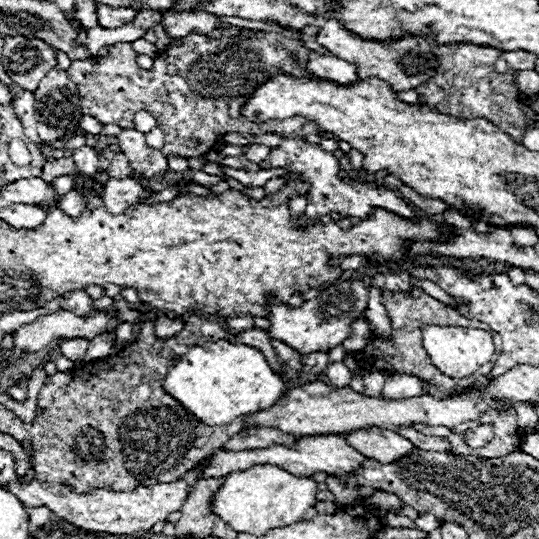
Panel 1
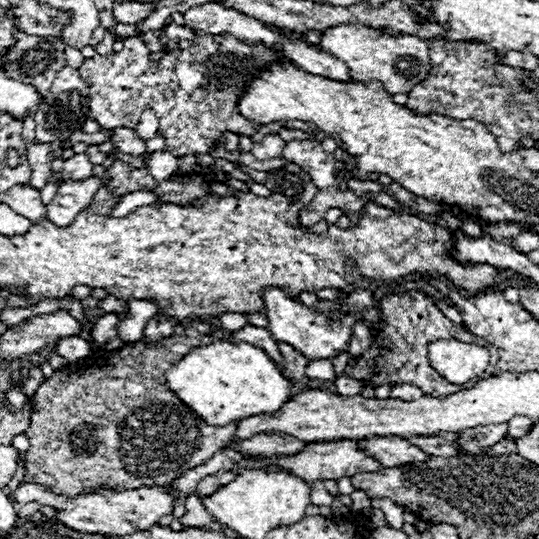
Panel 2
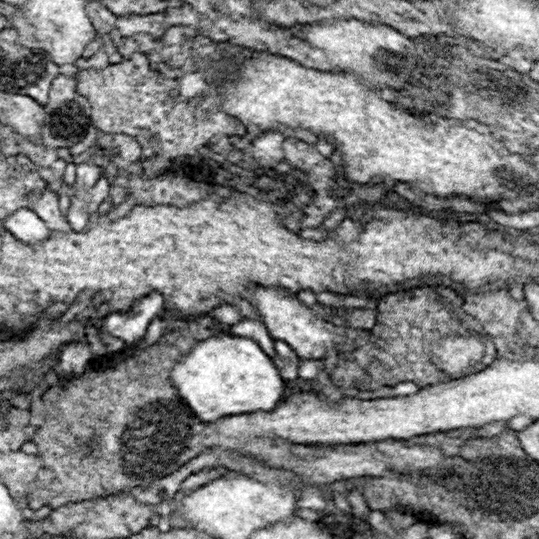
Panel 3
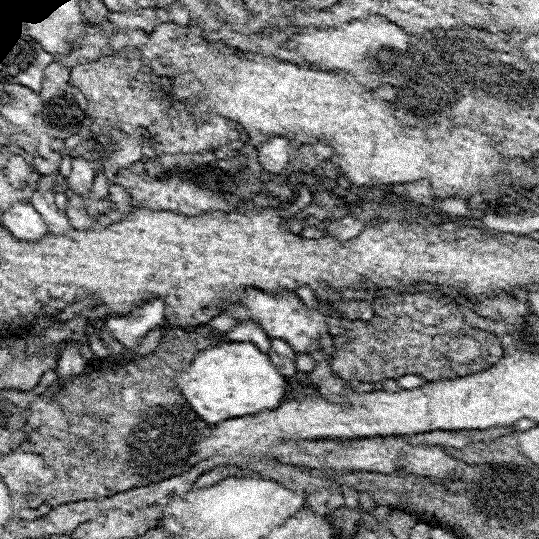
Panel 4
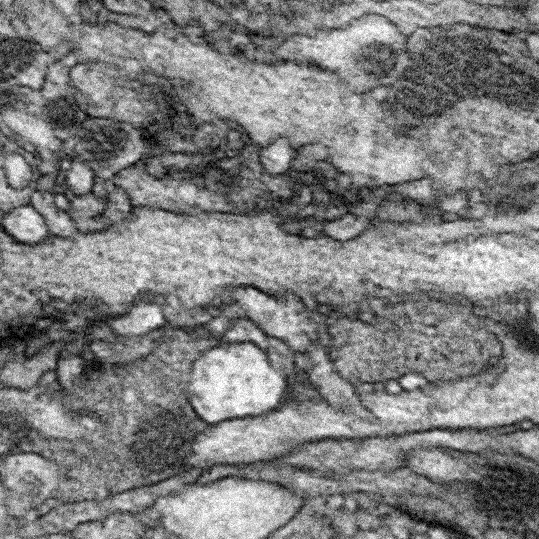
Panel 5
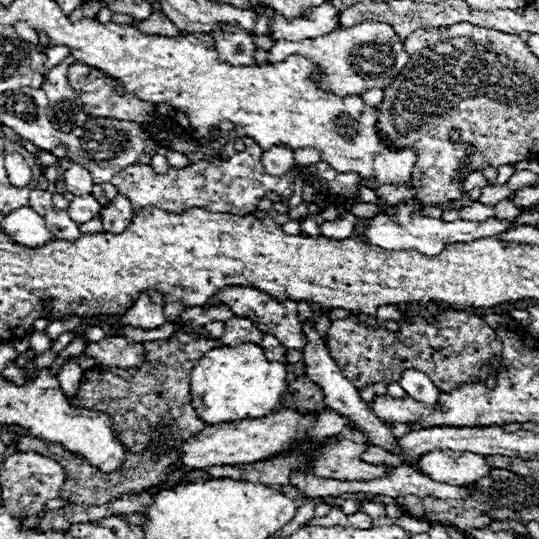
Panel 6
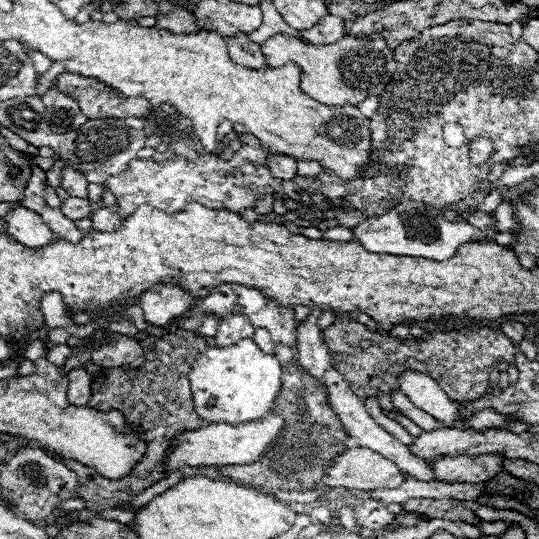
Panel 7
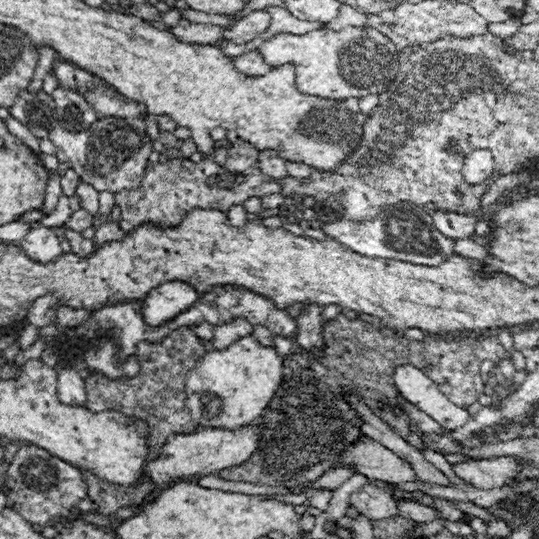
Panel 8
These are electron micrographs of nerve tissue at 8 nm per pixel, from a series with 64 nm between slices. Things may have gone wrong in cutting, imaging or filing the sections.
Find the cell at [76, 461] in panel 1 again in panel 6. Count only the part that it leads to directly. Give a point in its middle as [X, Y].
[151, 409]

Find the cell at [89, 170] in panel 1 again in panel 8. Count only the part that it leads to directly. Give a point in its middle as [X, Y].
[89, 198]

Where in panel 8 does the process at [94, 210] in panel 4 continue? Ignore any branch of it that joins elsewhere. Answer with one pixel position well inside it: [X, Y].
[82, 221]

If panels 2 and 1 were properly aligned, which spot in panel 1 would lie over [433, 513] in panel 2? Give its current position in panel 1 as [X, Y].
[439, 514]

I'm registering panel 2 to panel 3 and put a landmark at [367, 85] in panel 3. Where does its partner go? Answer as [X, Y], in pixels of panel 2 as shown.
[375, 89]

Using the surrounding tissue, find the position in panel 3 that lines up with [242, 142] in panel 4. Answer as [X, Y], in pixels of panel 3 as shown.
[239, 137]

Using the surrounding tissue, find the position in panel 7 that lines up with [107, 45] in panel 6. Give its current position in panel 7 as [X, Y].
[111, 48]

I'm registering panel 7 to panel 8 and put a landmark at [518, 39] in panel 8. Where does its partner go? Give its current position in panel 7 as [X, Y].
[511, 26]

